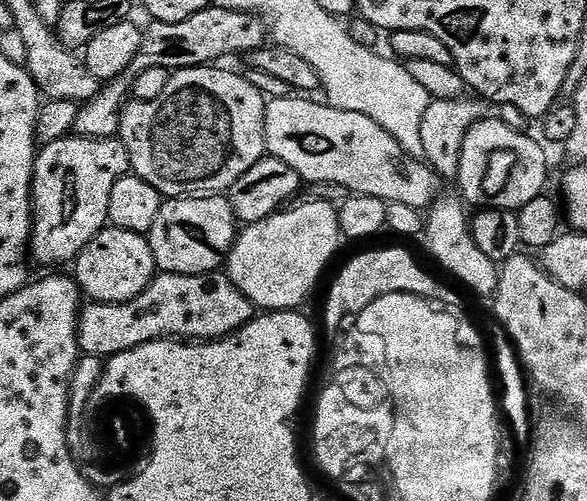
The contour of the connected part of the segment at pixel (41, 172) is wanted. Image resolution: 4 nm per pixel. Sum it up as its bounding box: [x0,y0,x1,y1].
[29,135,130,265]

